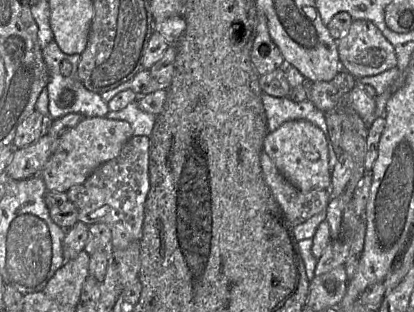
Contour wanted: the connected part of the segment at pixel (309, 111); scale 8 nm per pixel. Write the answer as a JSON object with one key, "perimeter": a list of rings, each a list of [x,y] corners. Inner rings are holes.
{"perimeter":[[[262,93],[261,99],[265,109],[269,132],[275,131],[283,123],[291,120],[308,121],[323,131],[328,139],[327,143],[330,148],[329,168],[330,171],[333,172],[333,169],[337,163],[337,154],[335,153],[335,147],[328,133],[324,113],[319,111],[308,100],[294,102],[288,99],[288,97],[272,97],[265,93]]]}

